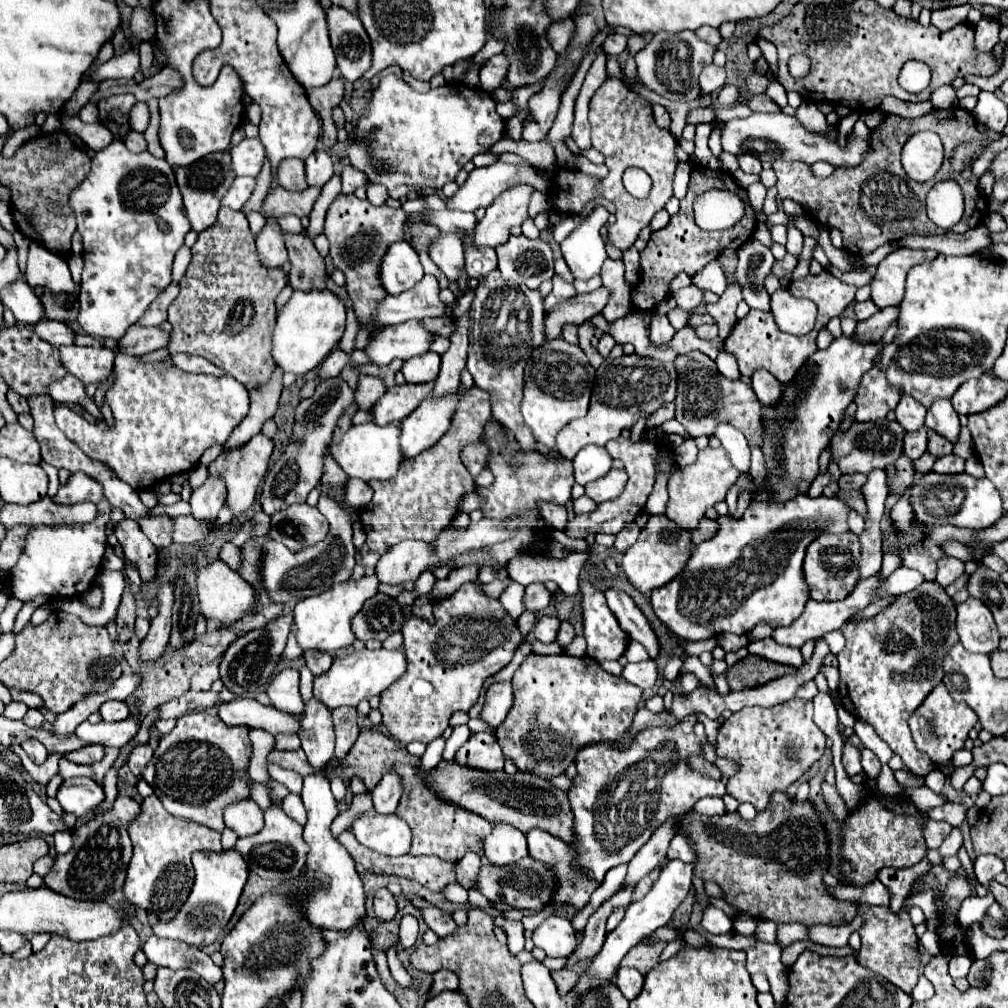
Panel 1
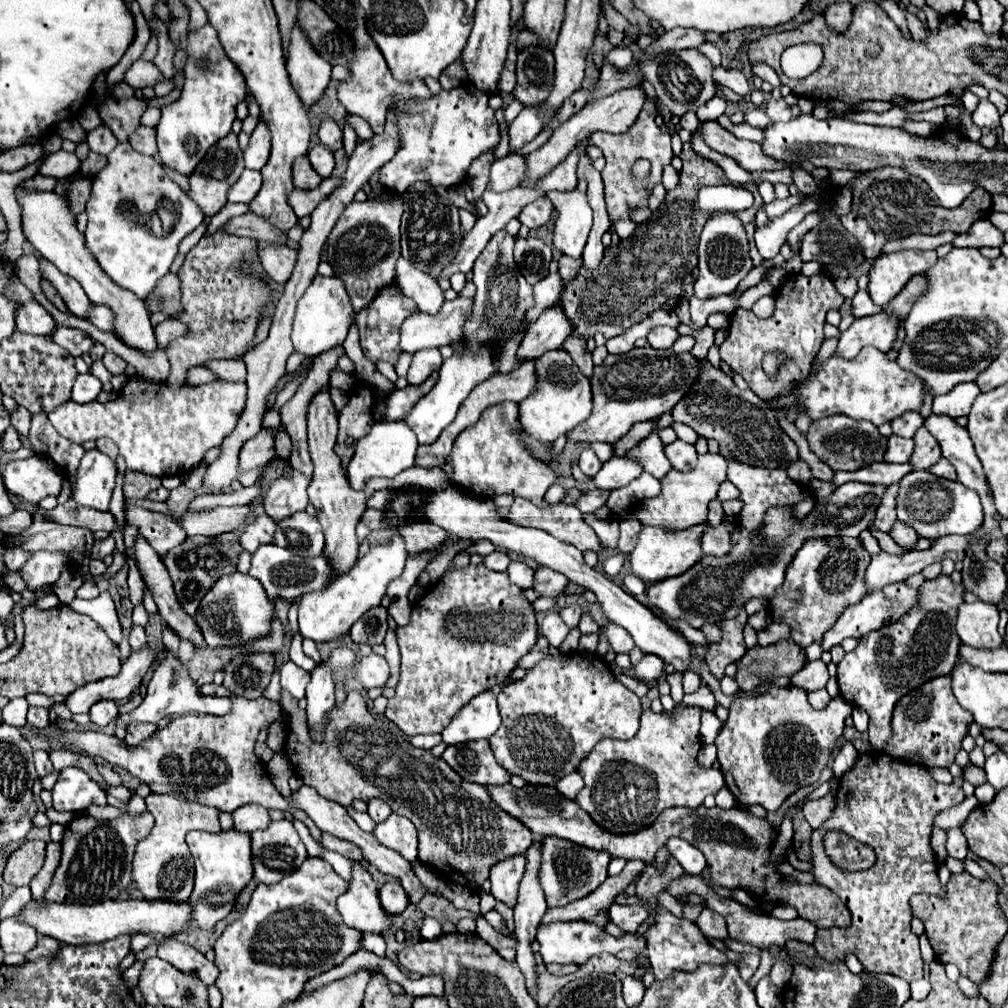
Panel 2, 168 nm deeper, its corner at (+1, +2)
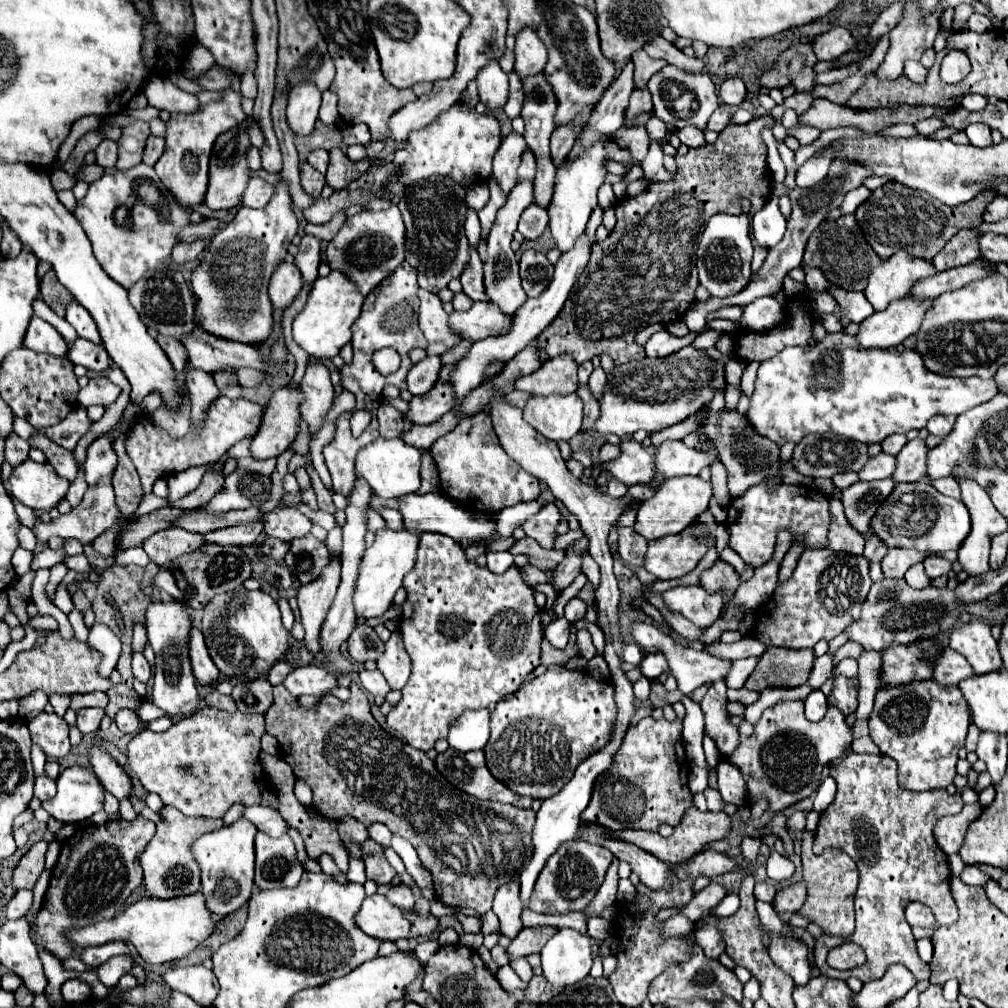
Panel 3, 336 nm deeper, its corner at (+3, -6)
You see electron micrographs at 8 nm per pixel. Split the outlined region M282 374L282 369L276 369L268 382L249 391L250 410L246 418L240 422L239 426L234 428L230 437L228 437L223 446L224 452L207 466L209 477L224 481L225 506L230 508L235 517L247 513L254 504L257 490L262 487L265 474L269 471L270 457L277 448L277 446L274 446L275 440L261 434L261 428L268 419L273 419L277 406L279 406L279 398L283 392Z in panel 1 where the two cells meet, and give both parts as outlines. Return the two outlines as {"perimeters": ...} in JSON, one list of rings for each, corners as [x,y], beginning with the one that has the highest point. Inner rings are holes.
{"perimeters":[[[[276,369],[268,382],[249,391],[250,410],[246,418],[234,428],[228,437],[223,446],[224,452],[232,448],[239,448],[249,442],[250,438],[261,433],[262,425],[268,419],[273,419],[277,406],[279,406],[280,395],[283,392],[282,374],[282,369]]],[[[256,434],[239,448],[223,452],[207,466],[209,477],[224,481],[225,506],[230,508],[235,517],[247,513],[254,504],[257,490],[262,487],[265,474],[269,471],[270,457],[277,448],[274,443],[276,443],[275,440],[267,438],[264,434]]]]}

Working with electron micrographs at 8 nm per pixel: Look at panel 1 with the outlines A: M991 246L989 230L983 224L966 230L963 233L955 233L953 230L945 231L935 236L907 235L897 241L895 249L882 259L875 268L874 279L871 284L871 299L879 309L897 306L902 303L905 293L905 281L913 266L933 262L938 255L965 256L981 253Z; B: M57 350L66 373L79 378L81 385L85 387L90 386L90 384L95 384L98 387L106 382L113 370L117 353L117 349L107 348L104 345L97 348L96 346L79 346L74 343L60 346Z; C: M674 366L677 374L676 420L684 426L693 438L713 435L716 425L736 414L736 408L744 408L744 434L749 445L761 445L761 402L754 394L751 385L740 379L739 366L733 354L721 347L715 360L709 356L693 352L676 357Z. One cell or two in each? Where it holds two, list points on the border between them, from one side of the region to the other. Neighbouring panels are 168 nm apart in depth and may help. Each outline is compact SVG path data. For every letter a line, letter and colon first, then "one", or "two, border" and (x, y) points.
A: two, border (896, 246), (933, 249), (938, 254)
B: one
C: two, border (715, 360), (716, 368), (723, 375), (733, 380), (740, 380)

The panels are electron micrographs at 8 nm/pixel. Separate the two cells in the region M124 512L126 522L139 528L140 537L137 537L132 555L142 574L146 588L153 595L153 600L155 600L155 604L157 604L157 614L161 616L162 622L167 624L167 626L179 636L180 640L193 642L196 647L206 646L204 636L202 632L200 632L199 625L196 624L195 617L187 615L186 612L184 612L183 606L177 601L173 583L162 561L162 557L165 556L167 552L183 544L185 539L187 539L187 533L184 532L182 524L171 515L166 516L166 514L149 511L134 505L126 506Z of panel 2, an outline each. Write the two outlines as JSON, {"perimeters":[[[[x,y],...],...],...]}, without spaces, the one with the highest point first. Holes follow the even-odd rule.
{"perimeters":[[[[134,505],[126,506],[124,512],[126,522],[139,528],[140,537],[147,540],[159,557],[165,556],[187,539],[182,524],[171,515],[166,516]]],[[[137,537],[132,555],[142,574],[146,588],[153,595],[153,600],[155,600],[155,604],[157,604],[157,614],[161,616],[160,618],[162,618],[162,622],[167,624],[167,626],[179,636],[180,640],[193,642],[196,647],[206,646],[204,636],[202,632],[200,632],[199,625],[196,624],[195,617],[187,615],[186,612],[184,612],[183,606],[177,601],[177,595],[173,583],[168,574],[167,568],[163,565],[162,557],[159,557],[159,554],[157,554],[157,552],[151,548],[150,544],[147,543],[147,540],[142,537]]]]}

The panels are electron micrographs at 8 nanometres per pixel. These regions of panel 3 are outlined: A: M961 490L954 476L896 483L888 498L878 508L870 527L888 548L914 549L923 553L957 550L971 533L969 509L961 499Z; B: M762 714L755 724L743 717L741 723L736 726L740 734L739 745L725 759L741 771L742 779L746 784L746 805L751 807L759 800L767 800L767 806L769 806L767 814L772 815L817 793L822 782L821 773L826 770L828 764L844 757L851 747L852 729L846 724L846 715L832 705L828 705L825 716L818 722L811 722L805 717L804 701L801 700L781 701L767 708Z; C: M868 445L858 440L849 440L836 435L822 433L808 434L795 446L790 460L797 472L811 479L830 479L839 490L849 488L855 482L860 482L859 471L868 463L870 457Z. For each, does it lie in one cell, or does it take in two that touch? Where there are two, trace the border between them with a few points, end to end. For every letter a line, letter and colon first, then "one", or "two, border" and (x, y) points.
A: two, border (929, 480), (938, 491), (959, 499)
B: one
C: two, border (857, 473), (851, 470), (845, 471), (835, 474), (830, 479)

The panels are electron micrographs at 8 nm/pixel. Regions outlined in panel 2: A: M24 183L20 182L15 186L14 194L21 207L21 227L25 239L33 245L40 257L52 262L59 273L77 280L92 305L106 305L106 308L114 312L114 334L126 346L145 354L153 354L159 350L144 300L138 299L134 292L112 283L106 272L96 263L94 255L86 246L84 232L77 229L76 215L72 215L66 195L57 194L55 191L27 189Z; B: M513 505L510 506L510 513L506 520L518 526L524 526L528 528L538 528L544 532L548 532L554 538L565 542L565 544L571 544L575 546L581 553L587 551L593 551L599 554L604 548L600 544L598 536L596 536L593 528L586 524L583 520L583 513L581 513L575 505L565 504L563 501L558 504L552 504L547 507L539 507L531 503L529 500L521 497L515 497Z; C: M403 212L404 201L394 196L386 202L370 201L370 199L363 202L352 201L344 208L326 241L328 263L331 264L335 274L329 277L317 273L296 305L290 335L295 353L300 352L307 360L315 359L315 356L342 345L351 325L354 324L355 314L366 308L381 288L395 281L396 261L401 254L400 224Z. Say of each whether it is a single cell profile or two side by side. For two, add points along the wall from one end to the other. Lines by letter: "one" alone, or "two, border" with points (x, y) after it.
A: one
B: one
C: two, border (334, 275), (342, 281), (352, 308), (356, 312)

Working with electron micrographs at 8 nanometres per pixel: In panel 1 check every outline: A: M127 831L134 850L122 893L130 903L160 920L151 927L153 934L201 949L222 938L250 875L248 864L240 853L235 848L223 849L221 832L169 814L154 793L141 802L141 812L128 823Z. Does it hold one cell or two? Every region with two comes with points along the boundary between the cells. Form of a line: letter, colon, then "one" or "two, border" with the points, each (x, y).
A: two, border (222, 849), (201, 849), (191, 856), (194, 881), (186, 900), (174, 917), (160, 921)

